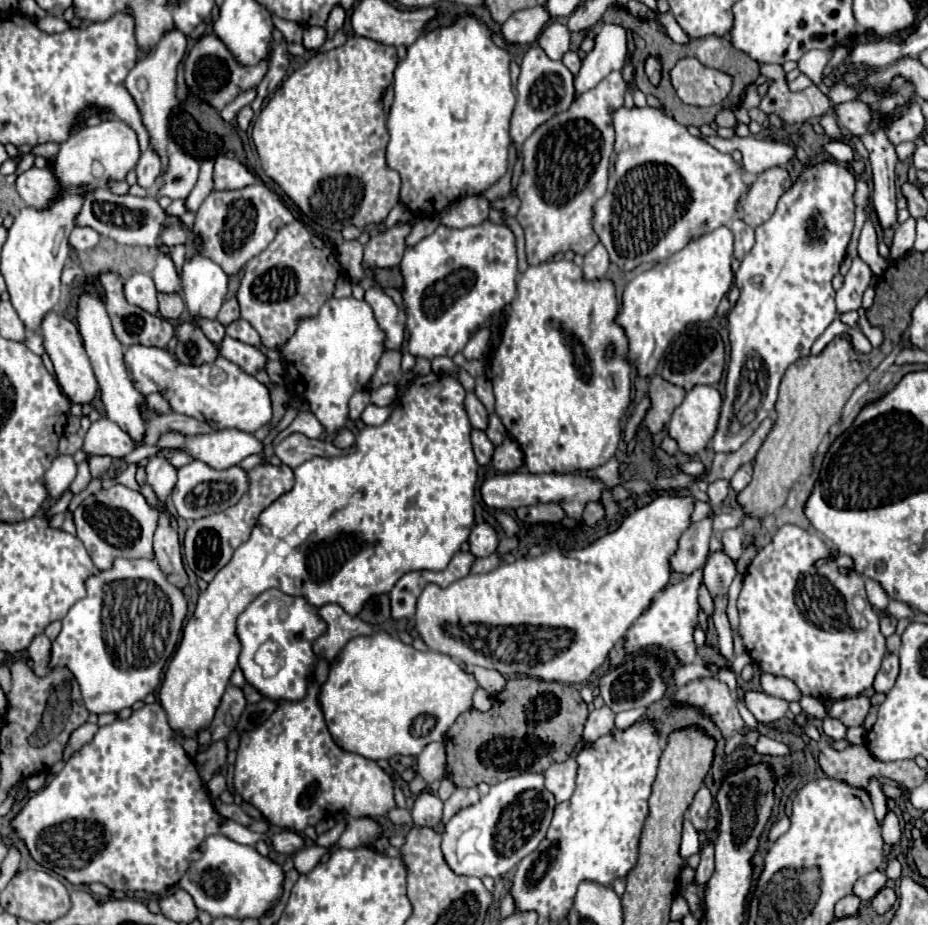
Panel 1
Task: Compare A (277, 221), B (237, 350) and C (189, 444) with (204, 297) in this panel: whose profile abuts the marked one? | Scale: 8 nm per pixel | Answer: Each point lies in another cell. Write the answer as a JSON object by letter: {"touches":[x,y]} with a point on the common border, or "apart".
{"A":{"touches":[216,263]},"B":"apart","C":"apart"}

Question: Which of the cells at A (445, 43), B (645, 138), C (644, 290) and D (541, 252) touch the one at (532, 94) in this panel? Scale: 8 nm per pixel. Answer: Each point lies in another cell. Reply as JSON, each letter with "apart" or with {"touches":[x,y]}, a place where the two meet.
{"A":{"touches":[511,114]},"B":"apart","C":"apart","D":{"touches":[548,119]}}

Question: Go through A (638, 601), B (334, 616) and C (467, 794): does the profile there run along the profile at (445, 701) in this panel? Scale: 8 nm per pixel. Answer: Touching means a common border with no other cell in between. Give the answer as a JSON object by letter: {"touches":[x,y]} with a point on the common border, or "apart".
{"A":{"touches":[445,653]},"B":{"touches":[349,642]},"C":"apart"}

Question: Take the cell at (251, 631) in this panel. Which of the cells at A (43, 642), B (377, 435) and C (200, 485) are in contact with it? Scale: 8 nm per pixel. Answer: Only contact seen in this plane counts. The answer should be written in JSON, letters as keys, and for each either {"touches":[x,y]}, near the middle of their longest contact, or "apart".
{"A":"apart","B":{"touches":[254,599]},"C":"apart"}

